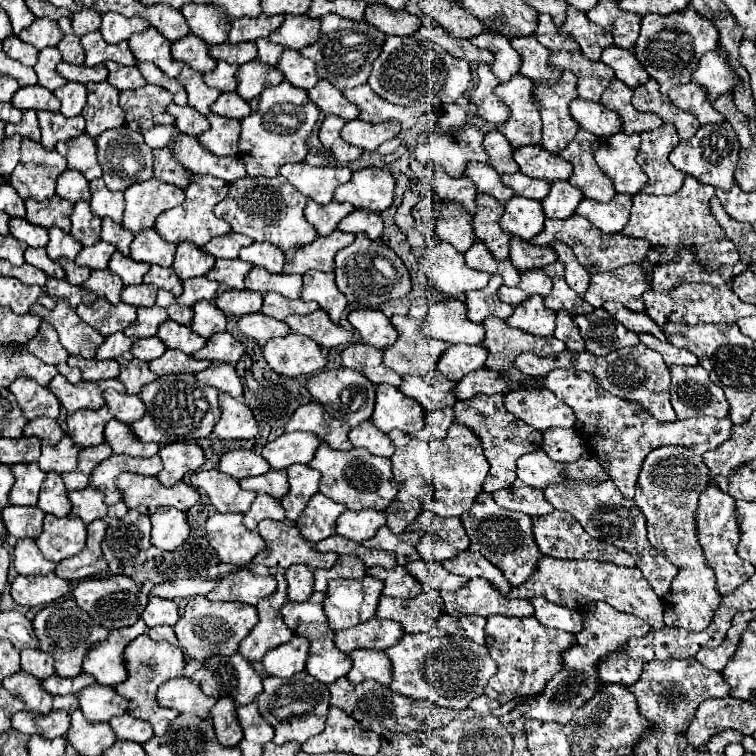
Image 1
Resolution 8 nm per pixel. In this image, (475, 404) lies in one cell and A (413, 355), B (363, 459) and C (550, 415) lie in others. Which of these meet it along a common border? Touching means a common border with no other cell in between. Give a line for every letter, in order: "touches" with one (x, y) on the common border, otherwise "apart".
A: apart
B: apart
C: touches (518, 418)

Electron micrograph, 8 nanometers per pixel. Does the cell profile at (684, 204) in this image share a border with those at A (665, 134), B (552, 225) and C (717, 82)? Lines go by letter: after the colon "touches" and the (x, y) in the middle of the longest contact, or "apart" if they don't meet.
A: touches (665, 194)
B: touches (646, 239)
C: apart

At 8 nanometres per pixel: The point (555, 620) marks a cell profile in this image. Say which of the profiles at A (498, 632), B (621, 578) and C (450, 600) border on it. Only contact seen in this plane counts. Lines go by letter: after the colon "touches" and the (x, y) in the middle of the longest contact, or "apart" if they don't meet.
A: touches (553, 627)
B: touches (555, 603)
C: touches (532, 605)

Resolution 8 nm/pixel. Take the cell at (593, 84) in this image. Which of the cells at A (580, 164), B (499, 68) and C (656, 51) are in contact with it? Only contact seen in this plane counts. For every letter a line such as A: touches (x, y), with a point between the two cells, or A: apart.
A: apart
B: apart
C: apart

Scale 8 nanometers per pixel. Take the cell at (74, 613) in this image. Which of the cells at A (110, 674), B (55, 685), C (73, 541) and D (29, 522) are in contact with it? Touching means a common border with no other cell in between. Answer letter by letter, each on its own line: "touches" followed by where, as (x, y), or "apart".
A: touches (92, 647)
B: touches (67, 677)
C: apart
D: apart

